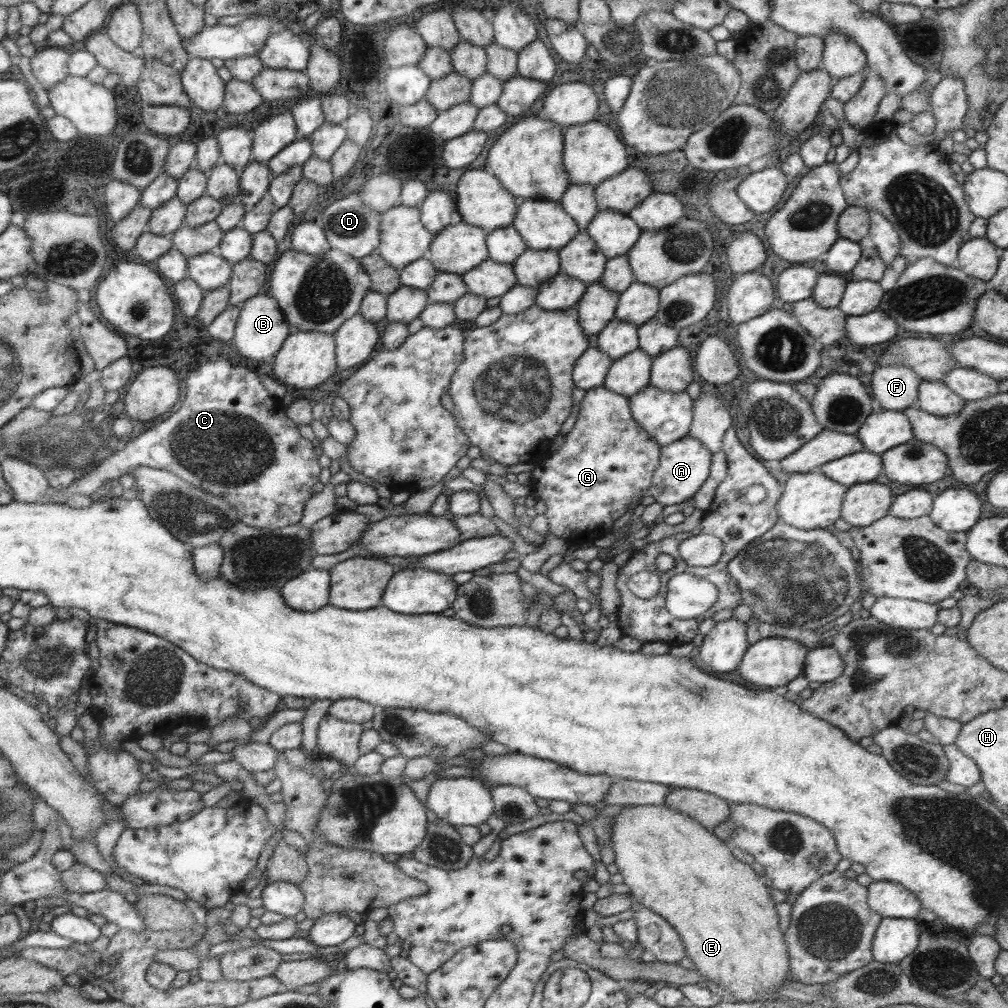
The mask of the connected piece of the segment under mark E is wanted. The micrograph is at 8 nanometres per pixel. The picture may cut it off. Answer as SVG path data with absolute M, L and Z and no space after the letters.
M665 804L624 807L614 817L610 840L615 852L614 864L629 886L636 905L656 912L679 932L686 954L706 980L716 983L738 1001L780 999L775 992L782 983L790 981L790 958L784 933L778 925L776 903L769 896L770 886L765 878L738 860L712 831Z

